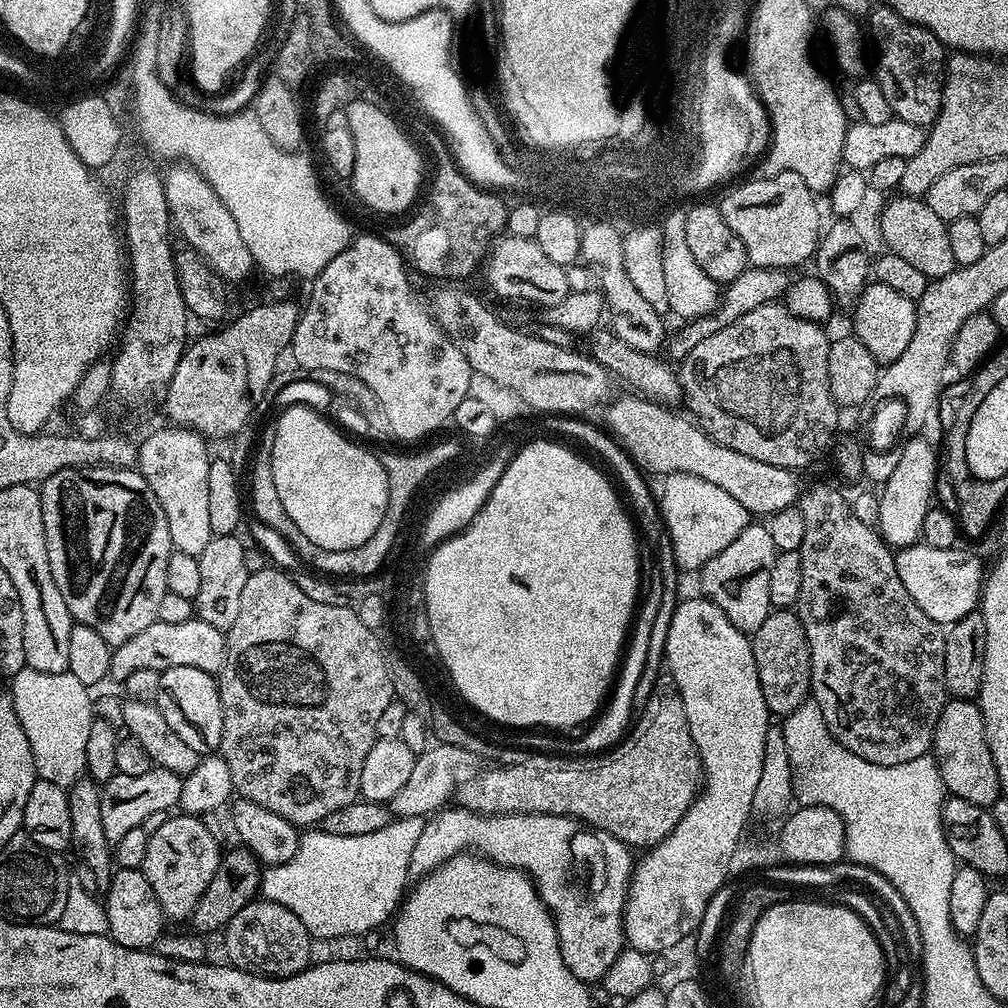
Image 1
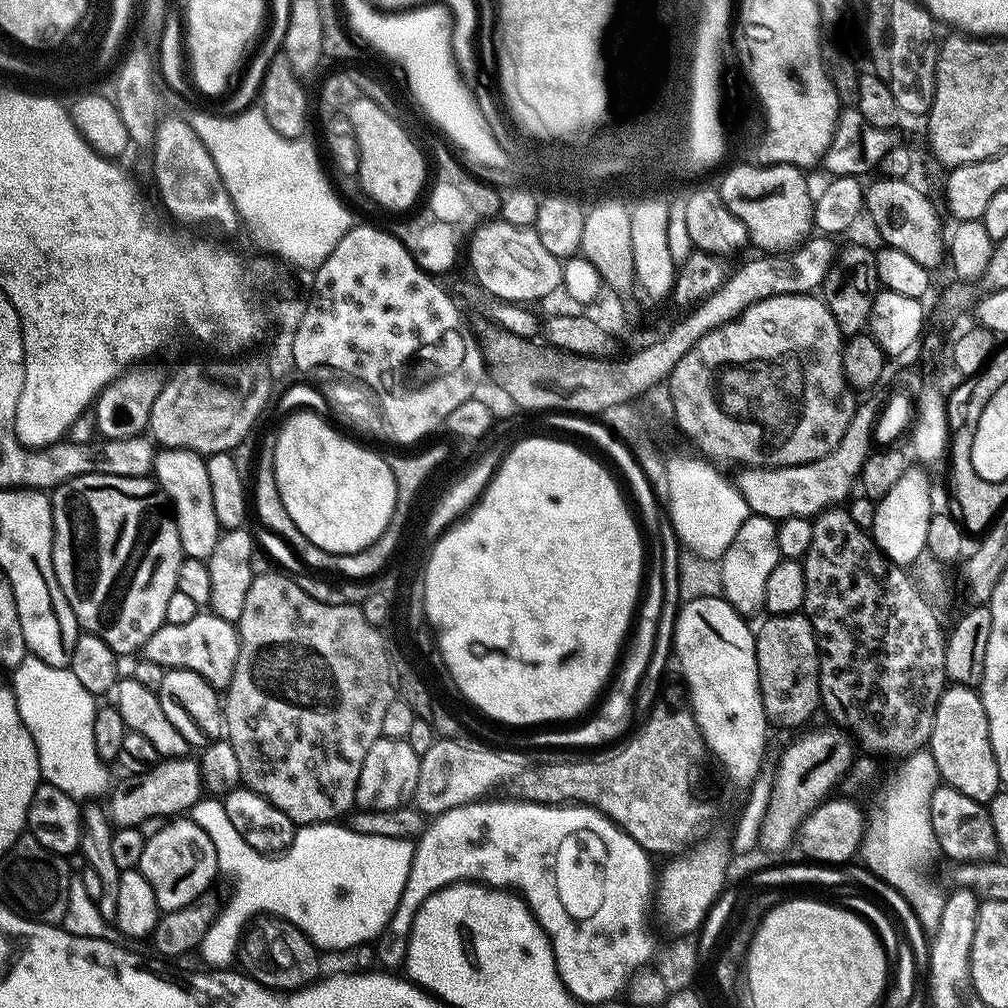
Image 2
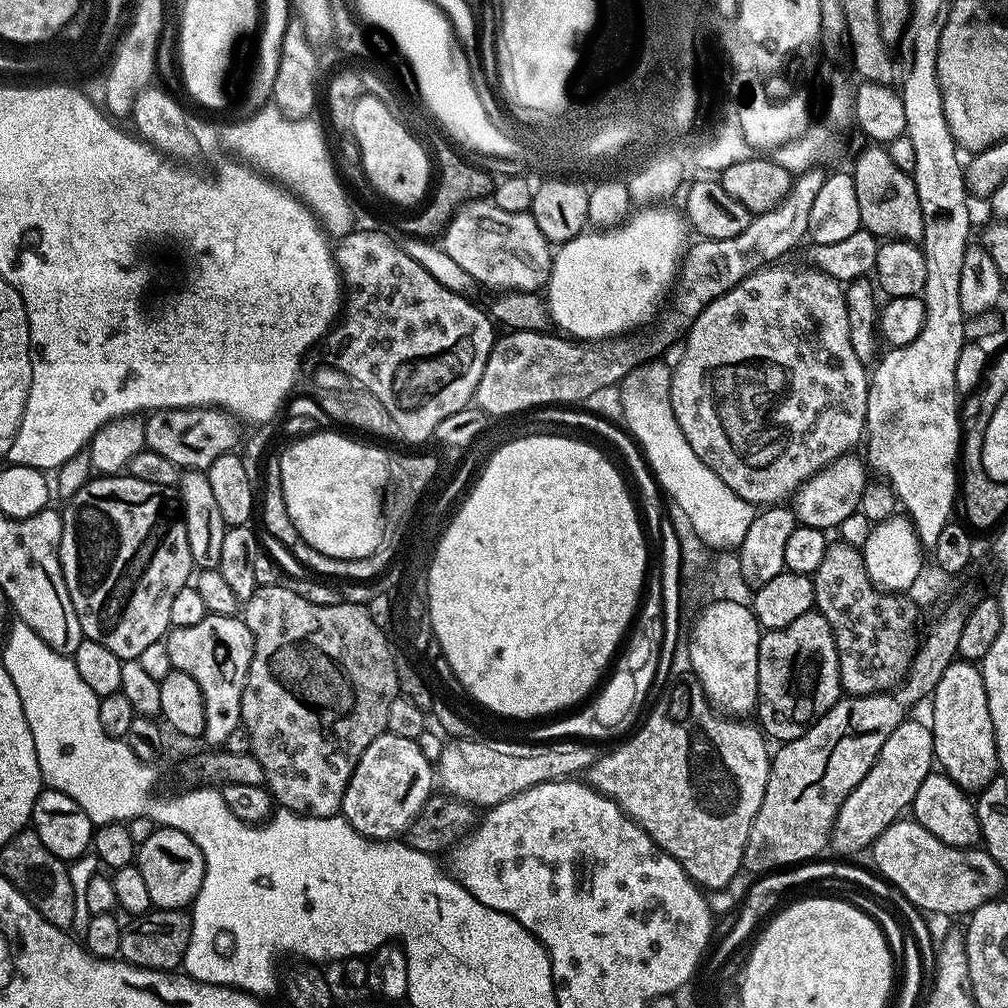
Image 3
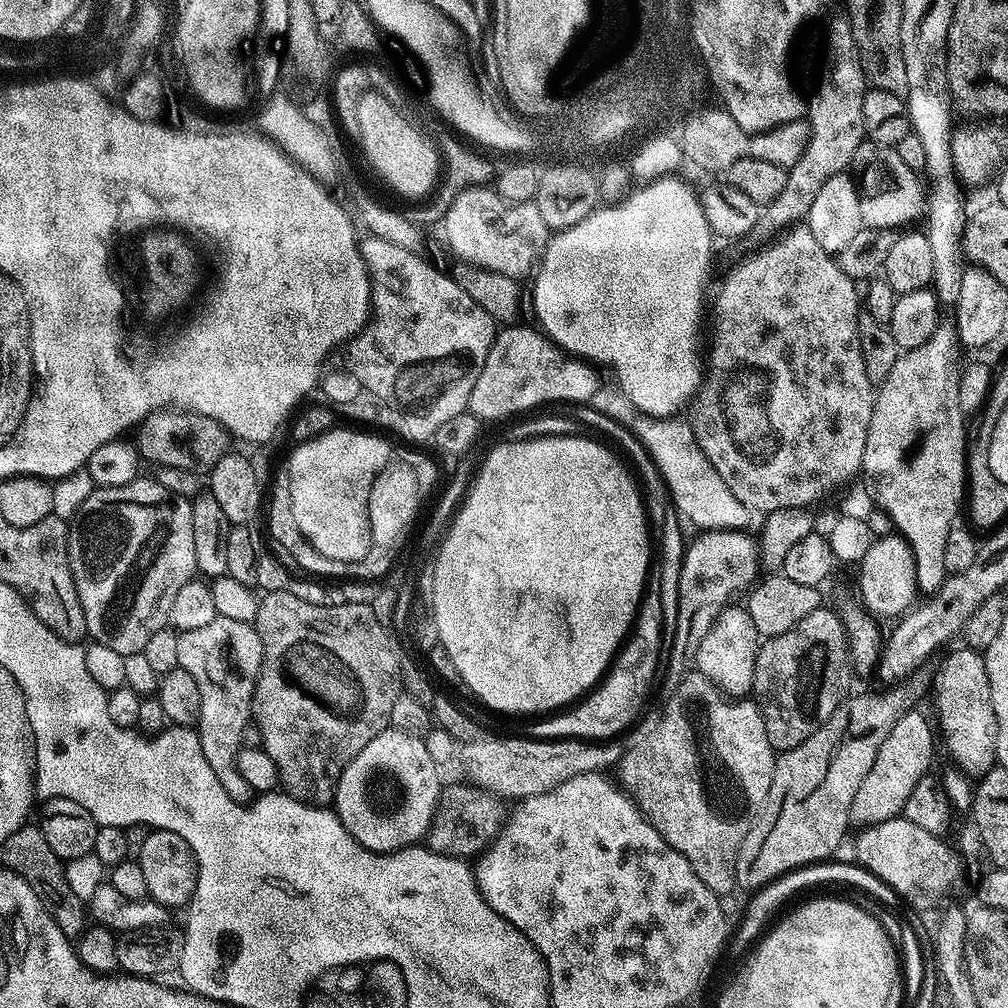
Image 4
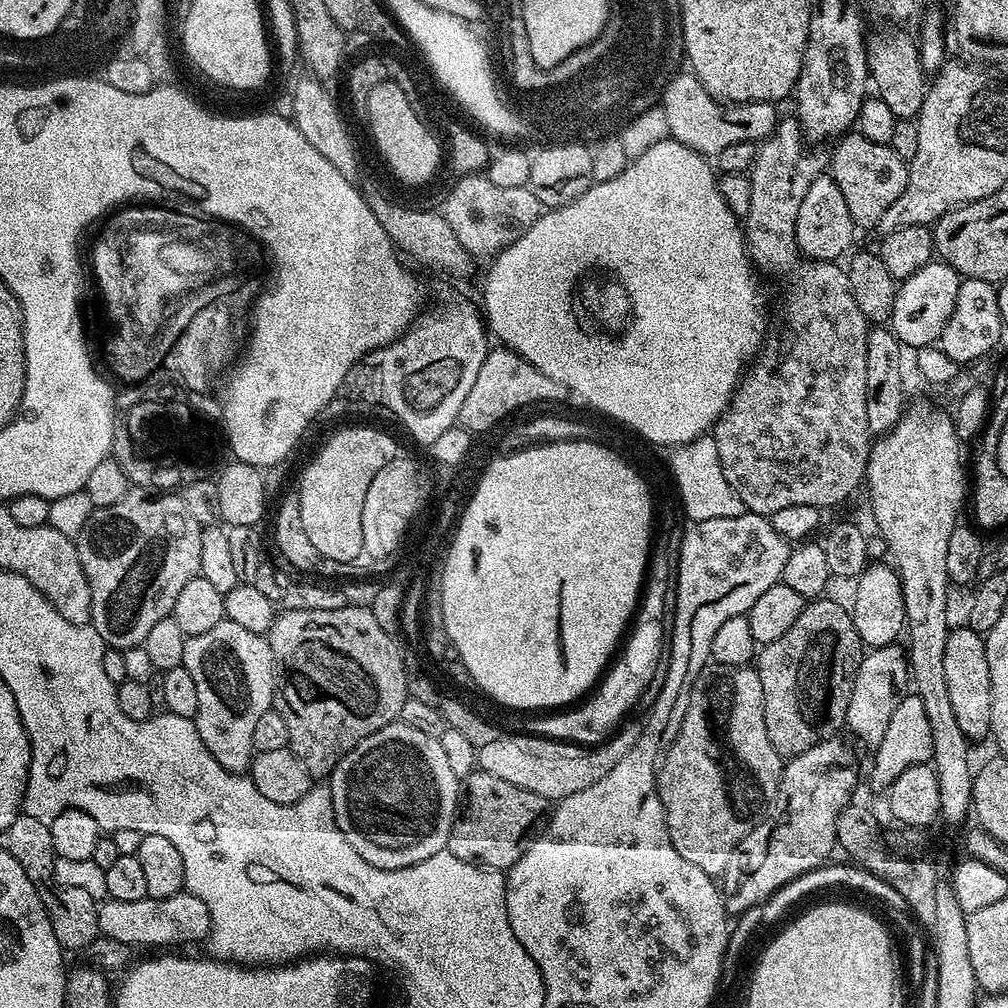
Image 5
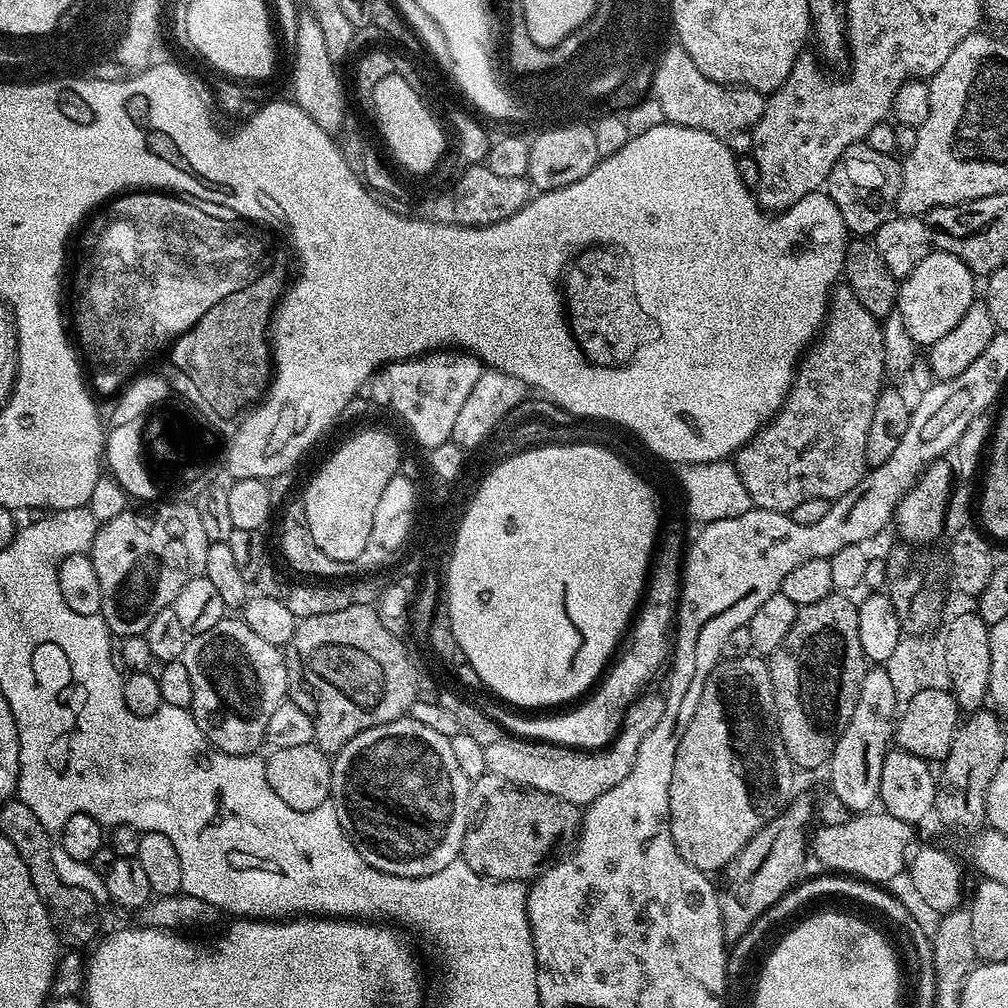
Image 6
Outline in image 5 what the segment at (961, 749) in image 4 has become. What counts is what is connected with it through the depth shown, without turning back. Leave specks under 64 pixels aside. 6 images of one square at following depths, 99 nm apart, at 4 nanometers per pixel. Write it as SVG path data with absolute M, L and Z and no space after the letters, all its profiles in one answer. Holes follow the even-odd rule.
M967 626L953 627L946 638L946 654L942 658L942 663L946 669L946 690L950 693L954 719L962 729L962 734L966 734L972 742L982 739L983 736L987 737L992 730L992 687L990 686L990 666L986 662L984 636Z

